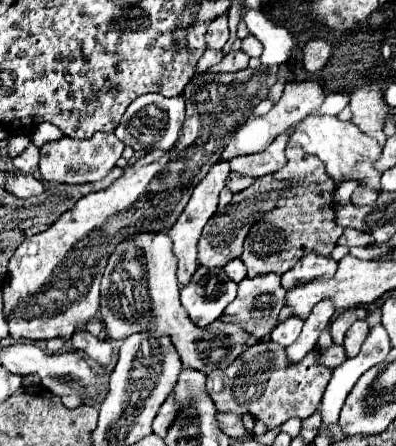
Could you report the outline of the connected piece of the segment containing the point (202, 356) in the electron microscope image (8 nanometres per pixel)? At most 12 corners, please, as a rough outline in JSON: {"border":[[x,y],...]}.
{"border":[[166,233],[124,239],[102,277],[108,337],[168,329],[182,365],[228,367],[256,343],[180,305]]}

